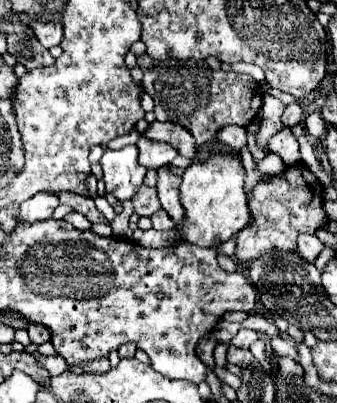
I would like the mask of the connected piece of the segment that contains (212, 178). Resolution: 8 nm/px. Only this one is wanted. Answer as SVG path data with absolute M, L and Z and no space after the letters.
M214 155L204 163L192 163L186 167L180 185L180 203L184 207L184 219L176 225L180 237L192 245L214 249L228 241L236 231L242 231L248 223L250 211L244 195L246 171L242 161L232 155Z

